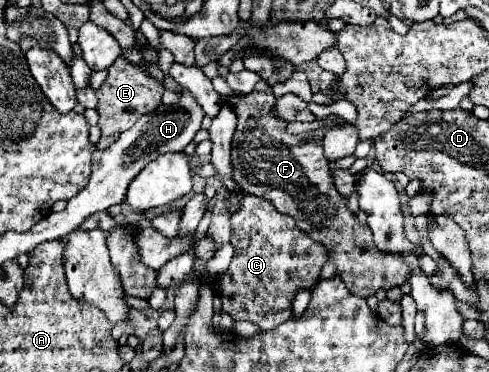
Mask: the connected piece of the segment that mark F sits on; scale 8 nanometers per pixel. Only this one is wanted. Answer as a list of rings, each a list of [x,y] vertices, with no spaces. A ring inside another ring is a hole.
[[[257,82],[257,88],[241,98],[231,98],[235,112],[239,112],[239,124],[231,144],[233,178],[243,192],[269,200],[279,212],[295,218],[295,224],[315,242],[323,244],[329,258],[335,262],[335,274],[347,284],[347,290],[355,296],[367,298],[377,290],[389,290],[403,286],[413,268],[401,262],[397,254],[379,252],[373,246],[371,230],[361,224],[347,208],[347,202],[337,192],[329,162],[323,154],[323,130],[303,134],[287,134],[287,122],[273,116],[275,96],[267,82]]]

